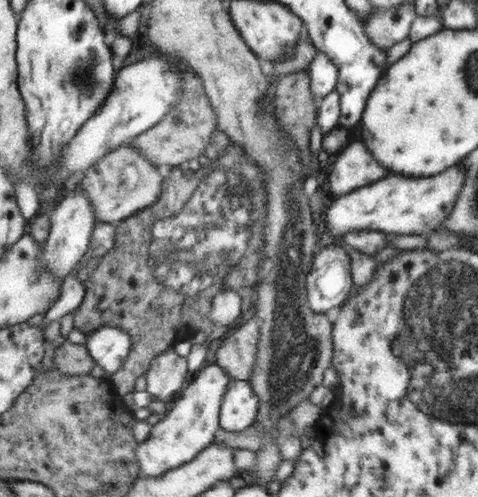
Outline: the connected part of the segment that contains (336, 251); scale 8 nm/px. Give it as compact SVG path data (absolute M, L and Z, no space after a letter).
M325 246L307 275L309 306L317 313L339 308L353 288L351 256L343 246Z

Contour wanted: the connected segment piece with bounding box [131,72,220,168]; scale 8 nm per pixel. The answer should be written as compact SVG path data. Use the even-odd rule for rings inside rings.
M182 72L184 93L179 105L173 109L160 125L146 130L131 142L133 149L138 149L153 166L185 166L191 159L204 155L205 148L212 146L211 137L218 128L218 117L210 103L208 95L203 90L204 83L199 74L192 75Z

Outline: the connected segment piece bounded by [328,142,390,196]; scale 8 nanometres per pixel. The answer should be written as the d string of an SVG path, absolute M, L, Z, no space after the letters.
M353 142L345 147L342 153L337 157L336 161L331 165L331 172L328 176L330 191L337 194L347 194L359 189L365 185L371 185L375 181L381 180L381 177L390 174L385 166L379 166L373 158L371 152L367 150L361 142Z

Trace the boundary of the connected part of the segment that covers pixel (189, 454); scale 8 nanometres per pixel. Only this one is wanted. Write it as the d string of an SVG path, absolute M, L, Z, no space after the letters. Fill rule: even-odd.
M216 363L197 374L184 389L181 397L174 401L174 407L153 426L149 438L137 446L137 460L141 476L159 478L171 470L187 465L215 440L221 429L220 412L232 376Z

